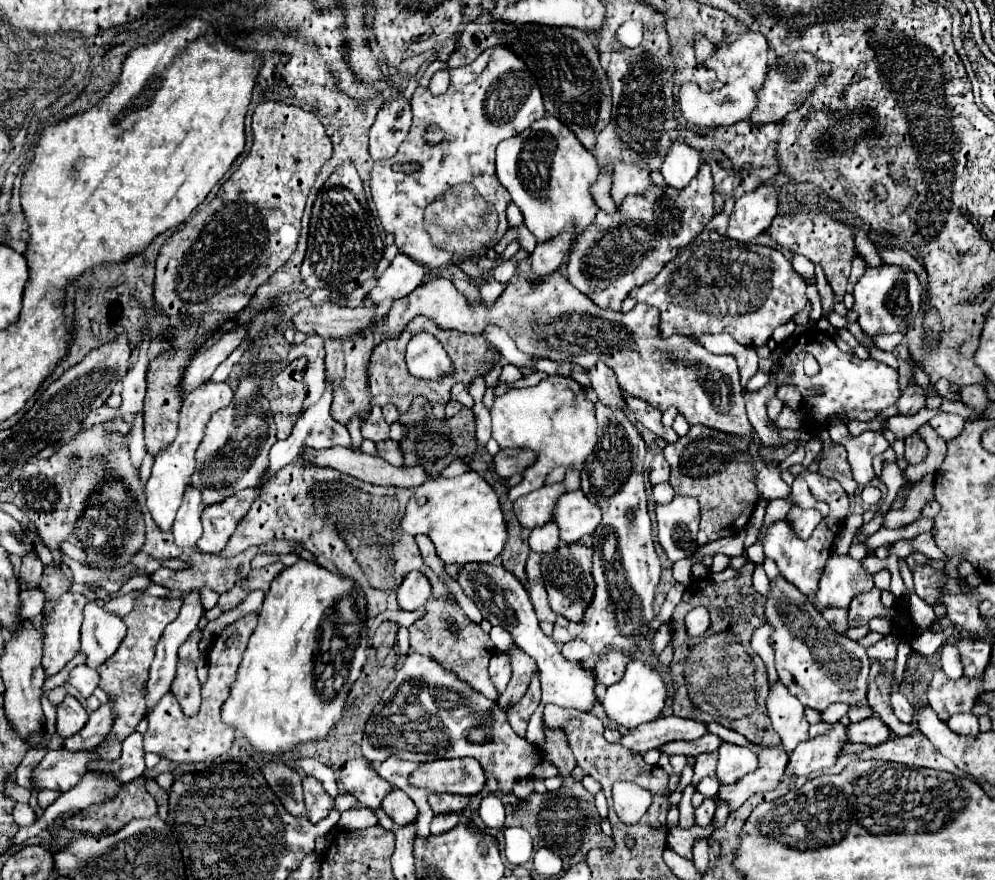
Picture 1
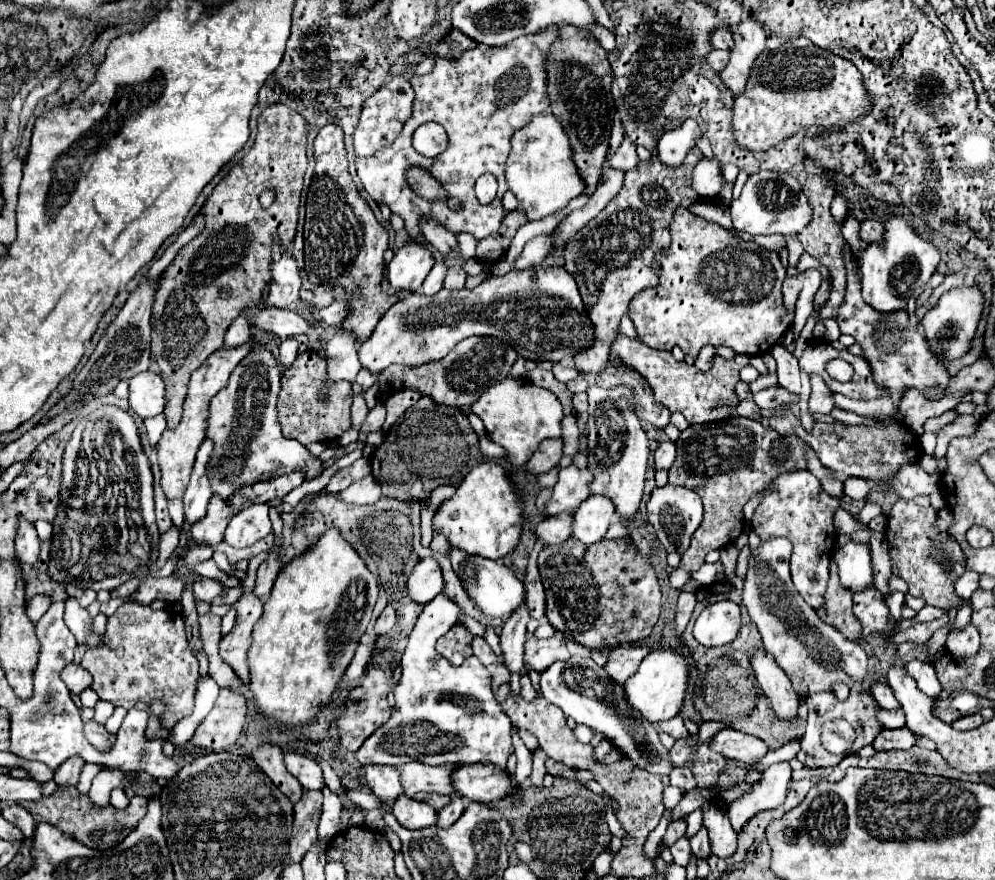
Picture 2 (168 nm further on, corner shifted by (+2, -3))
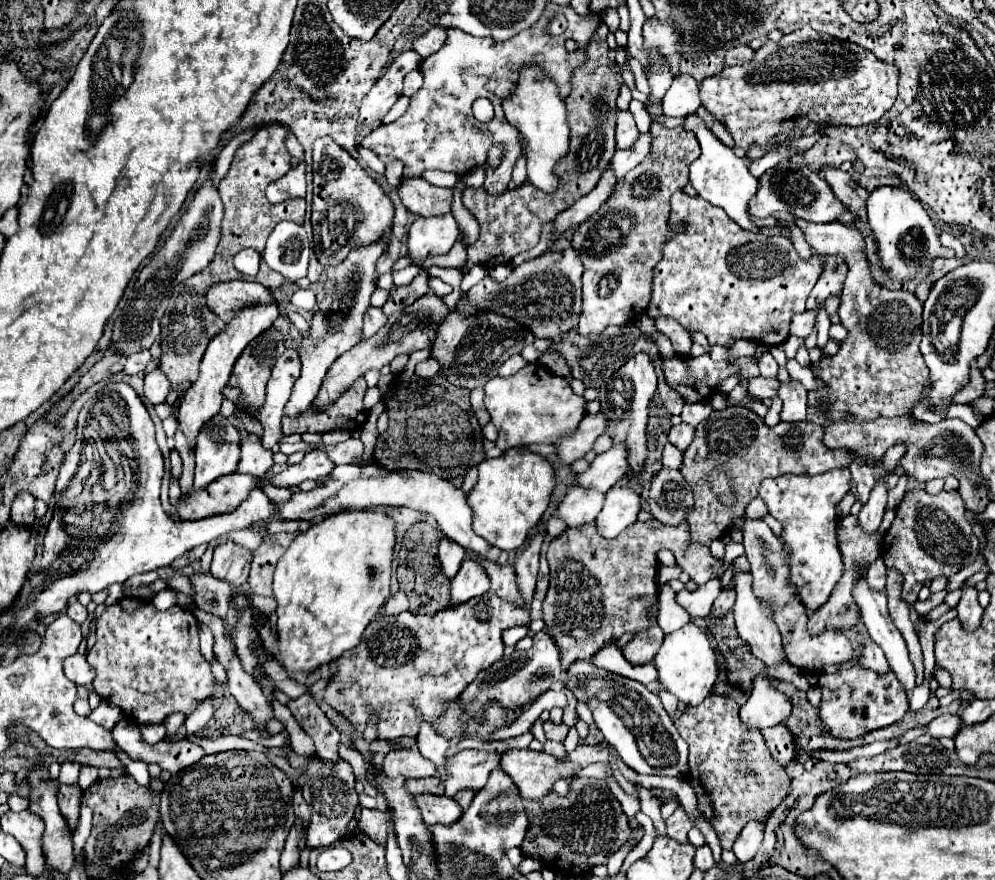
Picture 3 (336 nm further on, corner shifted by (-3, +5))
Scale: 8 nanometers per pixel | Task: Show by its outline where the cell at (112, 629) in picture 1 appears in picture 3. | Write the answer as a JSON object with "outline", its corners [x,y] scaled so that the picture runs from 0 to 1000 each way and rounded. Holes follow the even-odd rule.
{"outline":[[[73,683],[73,685],[67,690],[67,699],[69,699],[71,703],[75,703],[77,708],[83,708],[83,706],[87,703],[87,692],[85,692],[81,685]]]}

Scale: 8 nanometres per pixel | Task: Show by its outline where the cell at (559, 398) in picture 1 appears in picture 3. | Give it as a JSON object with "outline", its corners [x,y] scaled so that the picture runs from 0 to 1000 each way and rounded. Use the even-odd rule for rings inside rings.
{"outline":[[[542,413],[528,415],[520,426],[495,428],[487,435],[487,465],[493,469],[493,478],[502,490],[497,506],[508,513],[520,506],[534,503],[560,503],[572,497],[588,474],[590,453],[576,447],[572,433],[554,424]]]}

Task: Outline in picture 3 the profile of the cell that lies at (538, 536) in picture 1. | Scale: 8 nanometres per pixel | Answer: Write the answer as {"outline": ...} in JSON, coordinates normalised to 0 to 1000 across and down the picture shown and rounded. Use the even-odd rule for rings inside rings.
{"outline":[[[576,551],[568,563],[566,572],[560,576],[560,588],[564,588],[572,599],[598,592],[598,588],[606,578],[606,569],[608,569],[608,560],[600,556]]]}

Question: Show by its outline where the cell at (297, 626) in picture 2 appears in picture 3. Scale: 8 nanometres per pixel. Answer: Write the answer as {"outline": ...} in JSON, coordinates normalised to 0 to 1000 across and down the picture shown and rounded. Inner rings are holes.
{"outline":[[[367,578],[343,581],[327,588],[296,610],[288,628],[280,635],[274,660],[278,681],[276,715],[280,726],[280,756],[286,763],[315,763],[361,733],[367,713],[391,678],[397,615],[397,592],[389,583]]]}

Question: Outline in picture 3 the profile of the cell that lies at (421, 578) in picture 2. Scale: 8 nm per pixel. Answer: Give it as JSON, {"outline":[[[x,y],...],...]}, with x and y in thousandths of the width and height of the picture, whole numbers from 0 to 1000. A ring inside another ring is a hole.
{"outline":[[[445,613],[441,617],[441,638],[443,638],[443,647],[449,656],[457,656],[457,651],[461,649],[463,640],[467,633],[467,624],[451,613]]]}

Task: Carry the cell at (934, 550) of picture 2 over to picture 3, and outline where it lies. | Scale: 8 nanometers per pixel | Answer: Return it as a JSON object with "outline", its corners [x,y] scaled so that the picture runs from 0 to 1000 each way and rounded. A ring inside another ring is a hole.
{"outline":[[[930,556],[912,558],[902,574],[899,592],[889,606],[887,615],[889,644],[902,647],[908,653],[906,683],[914,688],[920,685],[924,669],[932,658],[940,658],[944,653],[954,656],[968,642],[978,640],[984,628],[980,597],[970,590],[970,574],[962,558],[946,558],[942,563],[936,563]]]}

